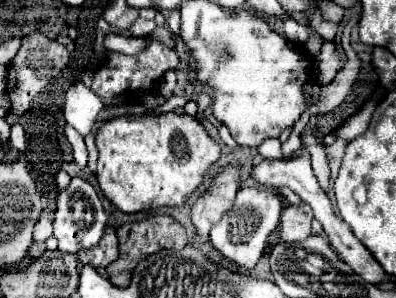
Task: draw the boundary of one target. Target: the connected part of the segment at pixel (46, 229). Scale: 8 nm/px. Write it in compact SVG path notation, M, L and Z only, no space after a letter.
M41 218L41 220L37 222L37 228L35 228L35 232L33 232L35 240L37 240L37 242L45 242L45 240L47 240L51 234L53 234L51 220L47 220L47 218Z

